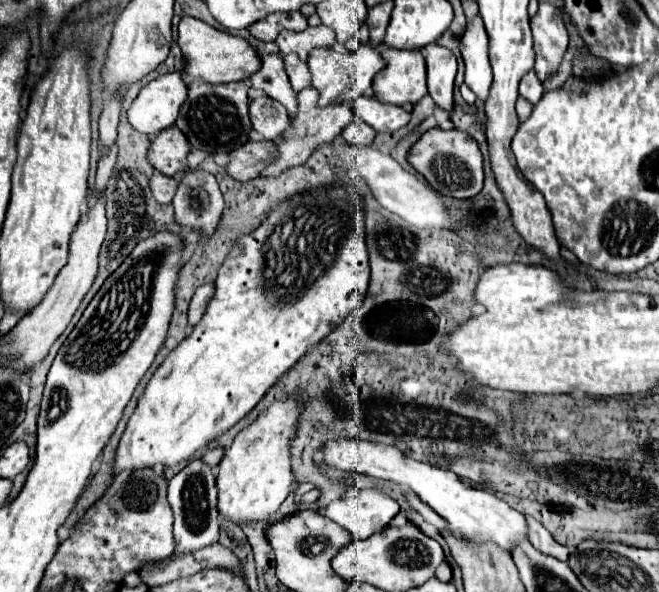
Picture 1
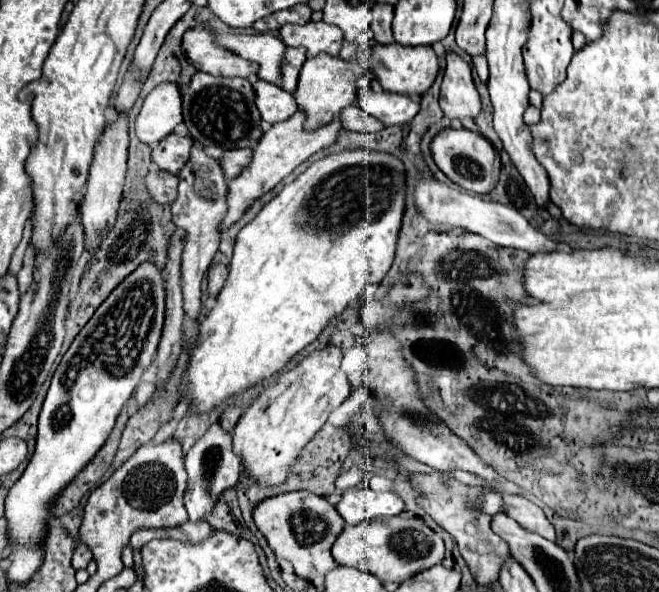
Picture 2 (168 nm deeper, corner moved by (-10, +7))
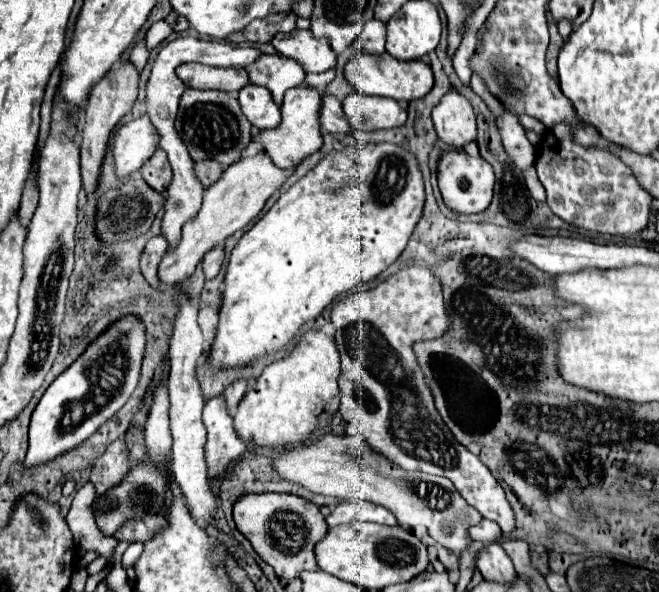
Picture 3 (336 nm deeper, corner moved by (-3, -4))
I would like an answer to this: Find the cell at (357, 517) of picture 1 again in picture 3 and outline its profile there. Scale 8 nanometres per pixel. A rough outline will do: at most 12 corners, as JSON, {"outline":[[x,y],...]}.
{"outline":[[340,502],[328,526],[352,522],[396,524],[388,508],[372,502]]}

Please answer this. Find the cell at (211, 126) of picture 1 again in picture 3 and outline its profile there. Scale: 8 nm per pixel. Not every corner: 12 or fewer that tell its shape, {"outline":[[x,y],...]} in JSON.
{"outline":[[186,88],[176,130],[192,160],[232,164],[250,142],[236,94]]}

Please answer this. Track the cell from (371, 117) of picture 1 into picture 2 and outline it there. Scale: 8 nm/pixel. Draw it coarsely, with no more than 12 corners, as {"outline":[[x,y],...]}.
{"outline":[[359,89],[359,105],[385,127],[419,113],[407,95]]}

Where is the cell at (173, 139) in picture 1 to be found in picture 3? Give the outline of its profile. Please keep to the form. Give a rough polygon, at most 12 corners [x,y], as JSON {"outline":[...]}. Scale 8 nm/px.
{"outline":[[164,150],[142,164],[140,174],[156,192],[172,182]]}

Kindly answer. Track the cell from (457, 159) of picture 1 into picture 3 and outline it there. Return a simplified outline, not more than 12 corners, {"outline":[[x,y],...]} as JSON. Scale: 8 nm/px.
{"outline":[[464,150],[438,166],[444,204],[458,214],[492,202],[492,166]]}

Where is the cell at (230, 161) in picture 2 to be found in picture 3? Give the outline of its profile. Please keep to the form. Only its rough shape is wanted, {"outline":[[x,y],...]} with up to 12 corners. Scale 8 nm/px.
{"outline":[[194,162],[196,178],[214,184],[222,176],[218,162]]}

